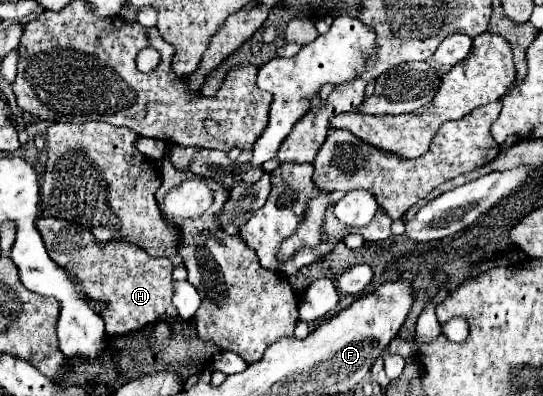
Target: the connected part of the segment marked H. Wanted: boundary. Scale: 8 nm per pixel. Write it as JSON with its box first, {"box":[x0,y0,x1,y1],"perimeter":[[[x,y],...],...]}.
{"box":[36,219,176,335],"perimeter":[[[36,219],[36,227],[44,239],[48,255],[64,269],[70,269],[92,301],[102,301],[110,307],[102,313],[108,335],[124,335],[140,331],[162,317],[176,317],[172,303],[174,279],[172,261],[166,257],[152,259],[142,247],[132,243],[96,243],[92,231],[66,219]]]}

